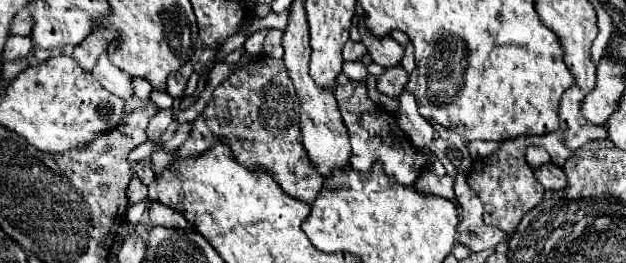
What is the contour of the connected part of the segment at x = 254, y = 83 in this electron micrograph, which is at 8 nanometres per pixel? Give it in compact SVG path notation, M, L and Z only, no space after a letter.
M261 53L249 65L237 67L229 79L215 89L211 103L193 121L191 137L179 147L179 155L199 155L213 147L217 139L231 145L231 151L241 165L261 165L271 171L287 195L305 203L311 203L317 197L323 177L315 171L309 153L301 143L299 103L283 59L273 59Z

